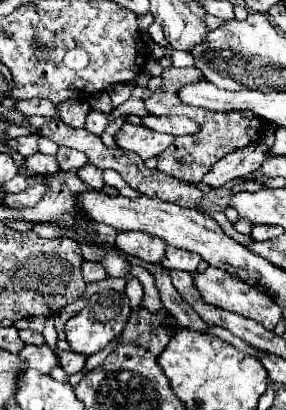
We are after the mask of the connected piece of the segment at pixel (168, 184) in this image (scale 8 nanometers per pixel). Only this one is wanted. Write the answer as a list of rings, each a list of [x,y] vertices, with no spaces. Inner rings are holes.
[[[50,119],[46,125],[42,125],[42,129],[38,131],[42,137],[48,137],[52,139],[56,145],[64,145],[64,147],[70,147],[70,149],[78,149],[82,153],[86,153],[88,161],[94,163],[96,167],[100,169],[114,169],[120,173],[120,177],[138,193],[146,195],[146,197],[156,197],[156,199],[162,199],[162,201],[170,201],[170,203],[176,203],[180,207],[188,207],[188,209],[194,209],[198,207],[202,201],[204,201],[204,193],[192,185],[192,183],[184,183],[184,181],[176,181],[174,177],[168,177],[166,173],[158,171],[158,169],[148,169],[144,165],[144,161],[140,157],[136,157],[136,153],[128,153],[120,147],[114,147],[114,149],[108,149],[102,139],[94,133],[90,133],[88,129],[72,129],[68,127],[64,121],[60,119]]]

